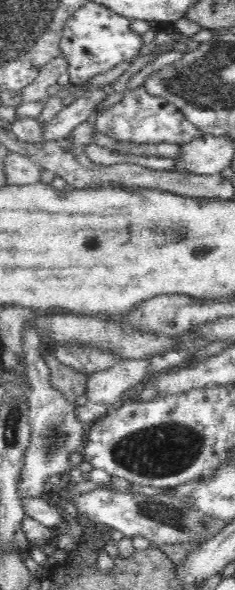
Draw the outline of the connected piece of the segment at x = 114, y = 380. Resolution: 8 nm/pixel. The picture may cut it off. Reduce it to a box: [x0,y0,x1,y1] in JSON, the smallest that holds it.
[87,357,151,408]

